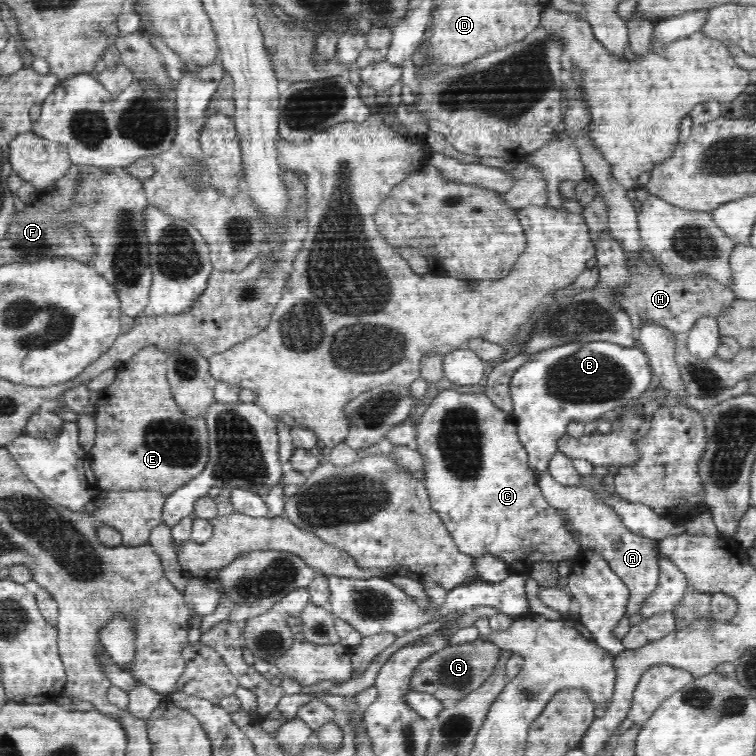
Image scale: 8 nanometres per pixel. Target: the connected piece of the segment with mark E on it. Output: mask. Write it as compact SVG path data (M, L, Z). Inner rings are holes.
M146 345L142 347L137 353L134 353L123 365L118 369L113 383L100 392L100 397L96 402L96 434L94 446L89 450L92 457L92 472L96 475L97 486L101 490L106 491L131 491L148 489L153 491L160 491L160 493L168 496L175 490L178 490L181 486L190 482L197 474L203 472L204 468L208 464L208 427L207 421L204 417L188 417L188 414L184 414L180 406L176 404L174 395L172 395L171 386L167 379L167 369L165 362L168 354L164 353L160 347L156 345Z

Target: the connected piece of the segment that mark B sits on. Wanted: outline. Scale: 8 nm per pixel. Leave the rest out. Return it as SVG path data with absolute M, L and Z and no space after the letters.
M572 342L542 350L533 359L522 364L510 381L510 394L513 402L513 418L516 423L518 438L528 453L528 465L536 479L549 470L549 462L558 448L557 442L567 433L567 426L572 421L584 422L590 426L608 410L632 402L642 392L655 386L654 374L648 367L648 357L644 350L623 347L613 342Z

